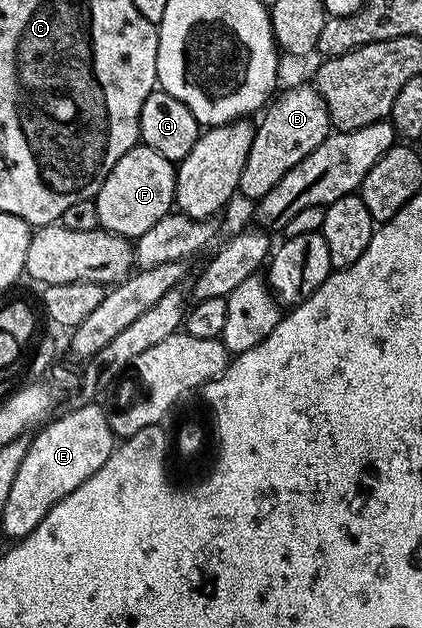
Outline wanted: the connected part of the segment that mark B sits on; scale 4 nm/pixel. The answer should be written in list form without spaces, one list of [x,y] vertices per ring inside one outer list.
[[[315,85],[292,86],[278,98],[263,111],[264,119],[256,126],[254,144],[250,144],[250,156],[246,156],[246,168],[242,168],[239,193],[251,200],[266,196],[266,192],[270,192],[290,168],[314,152],[314,148],[325,142],[330,133],[328,109]]]

